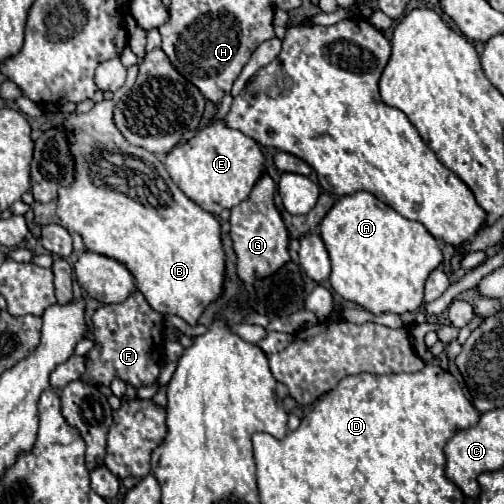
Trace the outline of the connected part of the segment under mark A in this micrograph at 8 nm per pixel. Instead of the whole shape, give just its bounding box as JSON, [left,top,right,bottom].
[320,190,442,314]

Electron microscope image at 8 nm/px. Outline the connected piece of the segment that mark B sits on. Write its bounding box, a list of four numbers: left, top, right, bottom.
[56,100,224,326]

